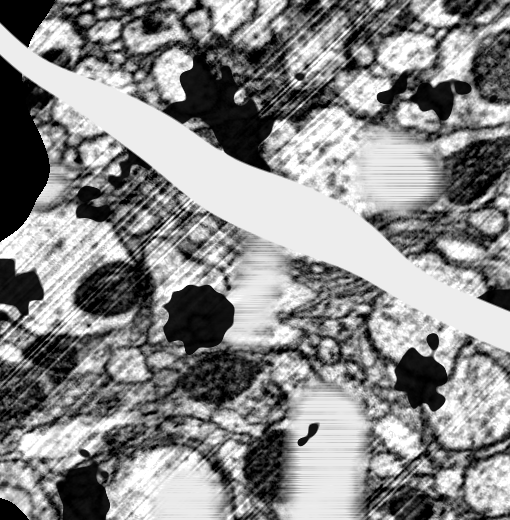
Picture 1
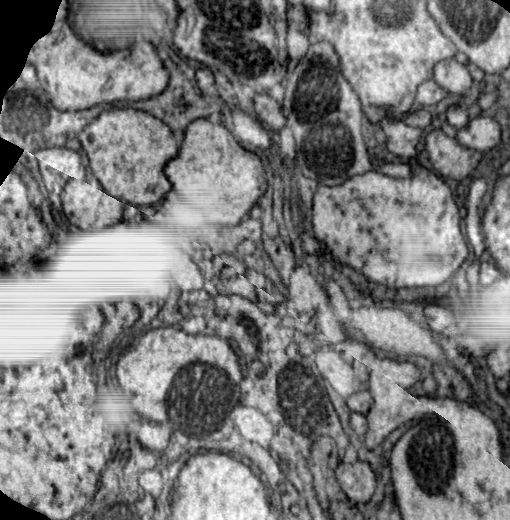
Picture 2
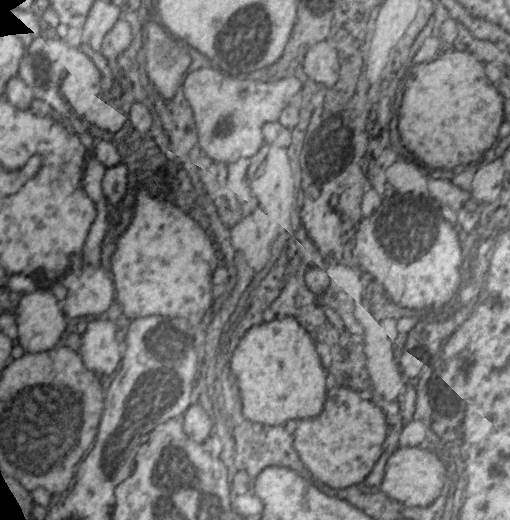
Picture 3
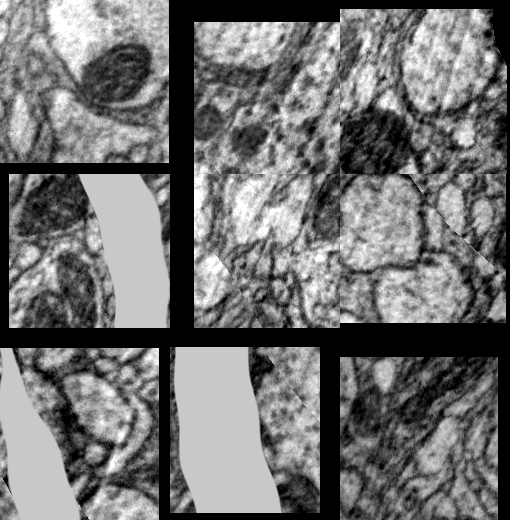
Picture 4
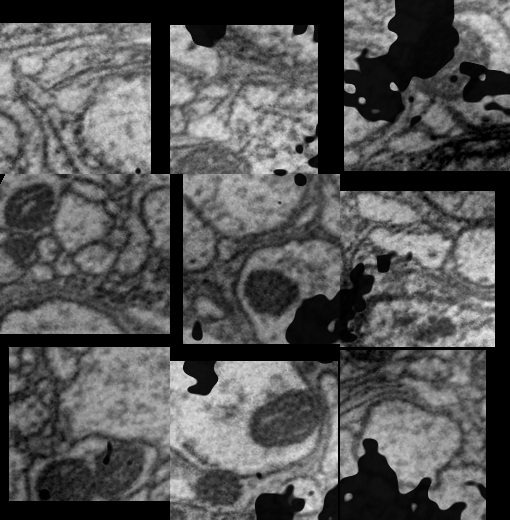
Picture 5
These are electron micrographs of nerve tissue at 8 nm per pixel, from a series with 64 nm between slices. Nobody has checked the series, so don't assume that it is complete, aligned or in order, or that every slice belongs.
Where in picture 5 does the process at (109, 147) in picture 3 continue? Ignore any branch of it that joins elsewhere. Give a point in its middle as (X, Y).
(227, 248)

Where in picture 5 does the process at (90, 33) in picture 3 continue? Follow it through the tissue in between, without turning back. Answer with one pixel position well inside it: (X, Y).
(99, 259)

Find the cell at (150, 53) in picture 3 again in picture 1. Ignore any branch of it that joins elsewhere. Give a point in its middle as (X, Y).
(137, 219)

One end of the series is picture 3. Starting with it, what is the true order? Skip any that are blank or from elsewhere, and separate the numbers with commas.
3, 1, 4, 2, 5

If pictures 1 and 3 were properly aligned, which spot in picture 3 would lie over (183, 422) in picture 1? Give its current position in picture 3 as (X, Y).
(376, 125)

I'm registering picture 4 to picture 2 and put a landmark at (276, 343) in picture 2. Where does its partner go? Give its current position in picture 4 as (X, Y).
(310, 263)

